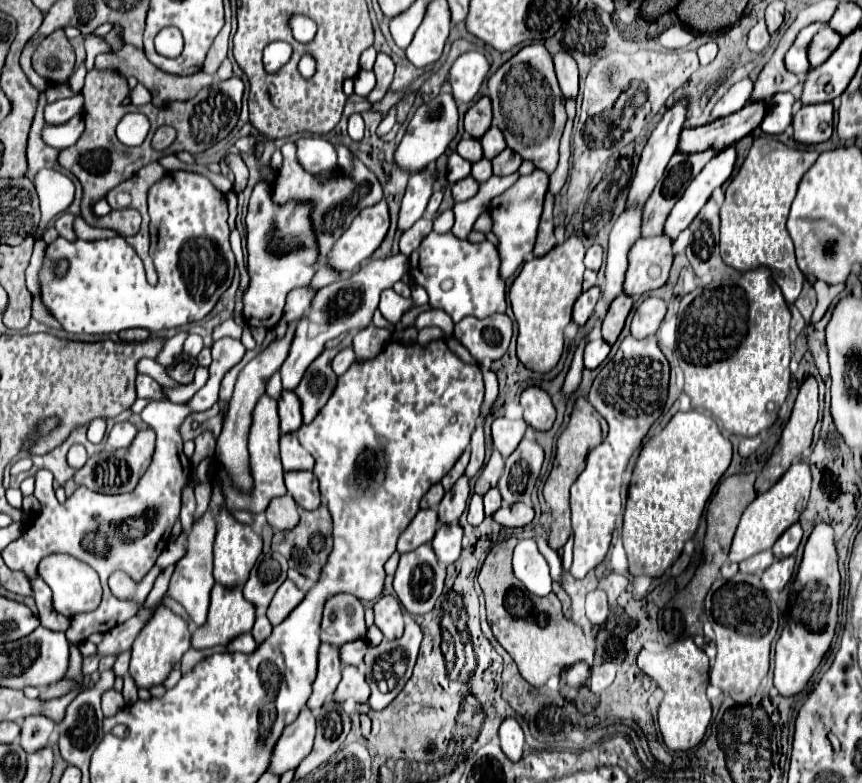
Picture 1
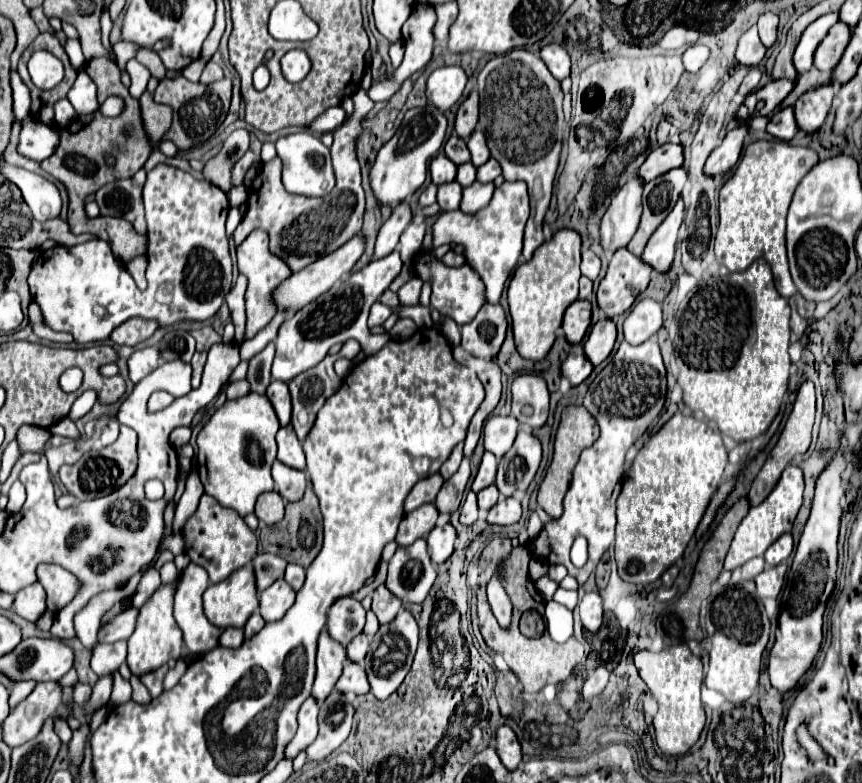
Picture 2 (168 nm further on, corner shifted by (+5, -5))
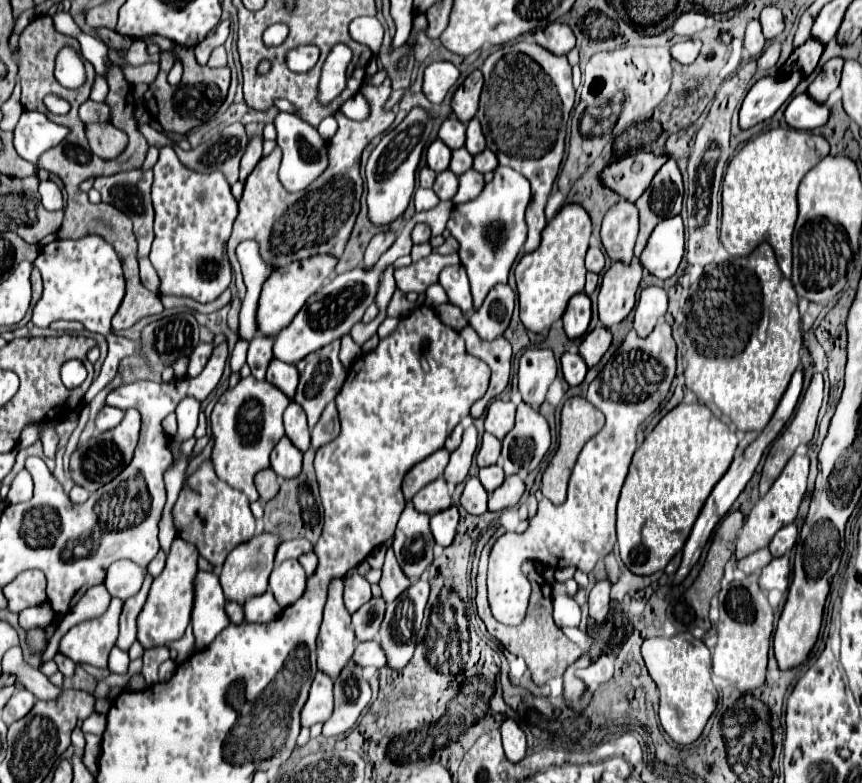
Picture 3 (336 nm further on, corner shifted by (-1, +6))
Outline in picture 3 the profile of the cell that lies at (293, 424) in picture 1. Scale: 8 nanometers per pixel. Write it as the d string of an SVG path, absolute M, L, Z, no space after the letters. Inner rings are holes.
M273 359L267 367L267 381L273 383L275 387L279 387L289 399L293 399L295 389L297 389L297 381L299 381L297 367L291 363L283 363L283 361Z

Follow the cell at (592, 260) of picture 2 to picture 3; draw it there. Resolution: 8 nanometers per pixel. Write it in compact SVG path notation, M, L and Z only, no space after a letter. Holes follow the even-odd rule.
M589 247L585 265L587 265L587 271L601 273L601 269L603 269L603 265L605 265L605 255L601 253L601 249L597 249L597 247Z

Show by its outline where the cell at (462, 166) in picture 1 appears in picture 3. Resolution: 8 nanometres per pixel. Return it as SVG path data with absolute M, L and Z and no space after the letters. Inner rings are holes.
M435 139L427 147L427 167L433 169L435 173L441 173L449 169L449 161L451 161L451 149L441 139Z

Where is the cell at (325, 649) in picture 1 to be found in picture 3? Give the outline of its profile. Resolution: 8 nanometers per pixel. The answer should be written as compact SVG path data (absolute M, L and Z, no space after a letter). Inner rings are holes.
M343 581L329 583L327 603L323 609L323 623L317 637L317 665L323 673L335 679L347 665L355 649L355 633L351 627L351 613L343 605Z

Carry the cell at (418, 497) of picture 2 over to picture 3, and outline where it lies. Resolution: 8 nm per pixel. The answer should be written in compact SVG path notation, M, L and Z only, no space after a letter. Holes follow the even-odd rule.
M439 449L439 453L433 453L425 461L419 461L413 469L409 469L409 473L405 475L405 481L403 481L403 495L405 499L411 501L411 497L417 491L421 491L427 483L431 483L439 475L443 475L443 469L447 467L447 463L449 463L447 449Z

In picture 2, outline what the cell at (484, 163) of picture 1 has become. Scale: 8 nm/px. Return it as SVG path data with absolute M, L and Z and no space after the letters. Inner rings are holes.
M471 162L461 164L457 170L457 182L461 186L471 186L475 180L477 180L477 168Z

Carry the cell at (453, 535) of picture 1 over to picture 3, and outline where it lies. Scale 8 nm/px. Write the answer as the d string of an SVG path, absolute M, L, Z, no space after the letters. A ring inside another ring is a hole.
M455 505L451 509L443 509L441 513L431 515L431 533L439 545L447 547L453 543L457 521L459 521L459 513Z

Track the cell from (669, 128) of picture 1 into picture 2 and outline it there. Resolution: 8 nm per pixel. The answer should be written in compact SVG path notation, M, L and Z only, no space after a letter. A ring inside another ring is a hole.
M633 176L627 180L623 188L611 200L603 222L601 222L601 244L605 250L615 252L623 248L633 238L639 218L641 218L641 196L643 196L643 180L641 176Z

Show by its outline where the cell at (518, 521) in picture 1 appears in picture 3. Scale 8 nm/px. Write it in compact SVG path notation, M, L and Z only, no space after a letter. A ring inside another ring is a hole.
M505 477L503 485L489 495L489 511L501 511L515 507L525 491L521 477Z

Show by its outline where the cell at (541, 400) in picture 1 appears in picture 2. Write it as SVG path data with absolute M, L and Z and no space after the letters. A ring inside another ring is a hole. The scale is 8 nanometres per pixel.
M517 376L511 386L513 416L521 424L541 428L549 416L549 390L541 376Z

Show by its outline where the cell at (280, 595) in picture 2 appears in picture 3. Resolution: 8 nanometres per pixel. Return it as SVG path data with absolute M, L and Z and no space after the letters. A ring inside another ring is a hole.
M297 559L283 561L281 565L277 565L269 579L269 587L281 607L293 605L305 593L305 583L307 575Z

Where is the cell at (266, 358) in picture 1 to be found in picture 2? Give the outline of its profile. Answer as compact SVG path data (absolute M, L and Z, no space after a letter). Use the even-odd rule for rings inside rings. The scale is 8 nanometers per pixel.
M235 380L227 386L225 394L227 394L227 400L237 400L237 398L243 398L251 392L251 386L247 380Z

